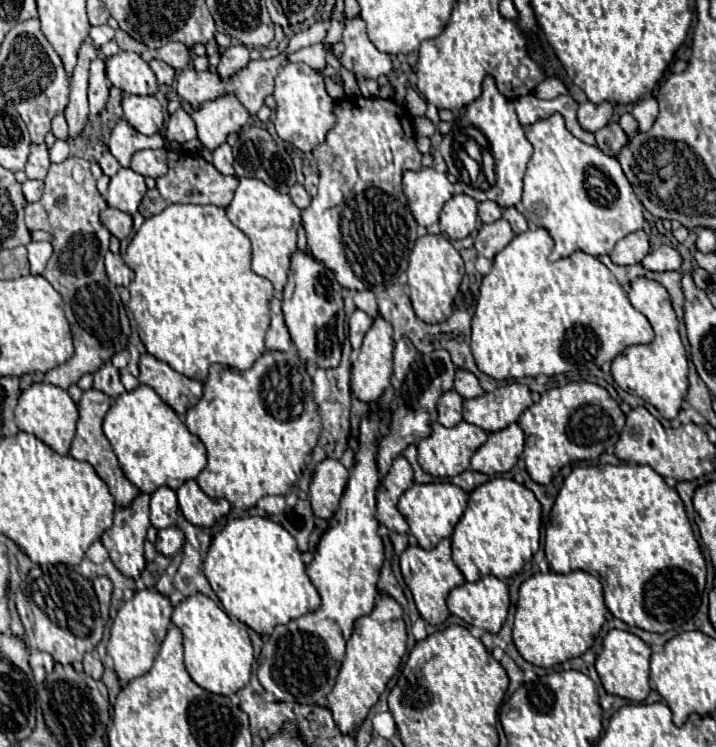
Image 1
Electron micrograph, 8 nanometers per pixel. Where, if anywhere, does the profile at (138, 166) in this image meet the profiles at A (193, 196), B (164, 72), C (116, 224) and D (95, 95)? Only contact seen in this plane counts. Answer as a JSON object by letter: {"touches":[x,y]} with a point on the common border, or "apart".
{"A":{"touches":[167,167]},"B":"apart","C":"apart","D":"apart"}

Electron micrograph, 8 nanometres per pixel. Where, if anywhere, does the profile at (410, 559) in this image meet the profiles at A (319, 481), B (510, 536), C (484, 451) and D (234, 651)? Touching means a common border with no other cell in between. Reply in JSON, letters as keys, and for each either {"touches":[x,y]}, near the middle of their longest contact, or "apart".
{"A":"apart","B":{"touches":[454,561]},"C":"apart","D":"apart"}

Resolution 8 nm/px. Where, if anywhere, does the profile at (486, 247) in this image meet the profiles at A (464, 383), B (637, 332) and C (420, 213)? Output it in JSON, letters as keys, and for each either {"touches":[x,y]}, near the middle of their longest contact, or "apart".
{"A":"apart","B":{"touches":[504,247]},"C":"apart"}

